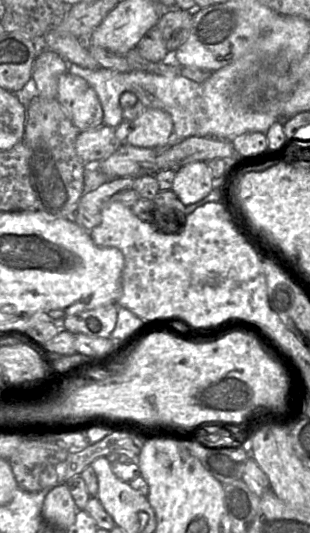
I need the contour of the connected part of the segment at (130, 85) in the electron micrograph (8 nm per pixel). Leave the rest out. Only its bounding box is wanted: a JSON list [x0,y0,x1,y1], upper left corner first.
[67,63,202,143]

